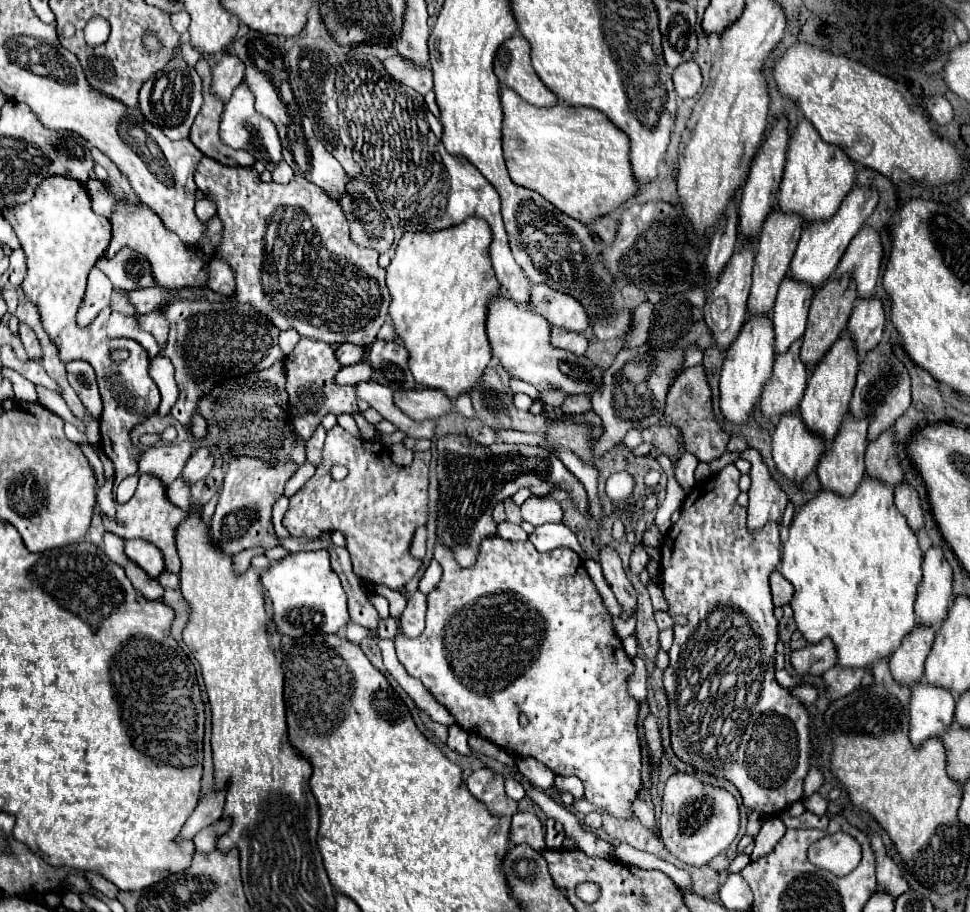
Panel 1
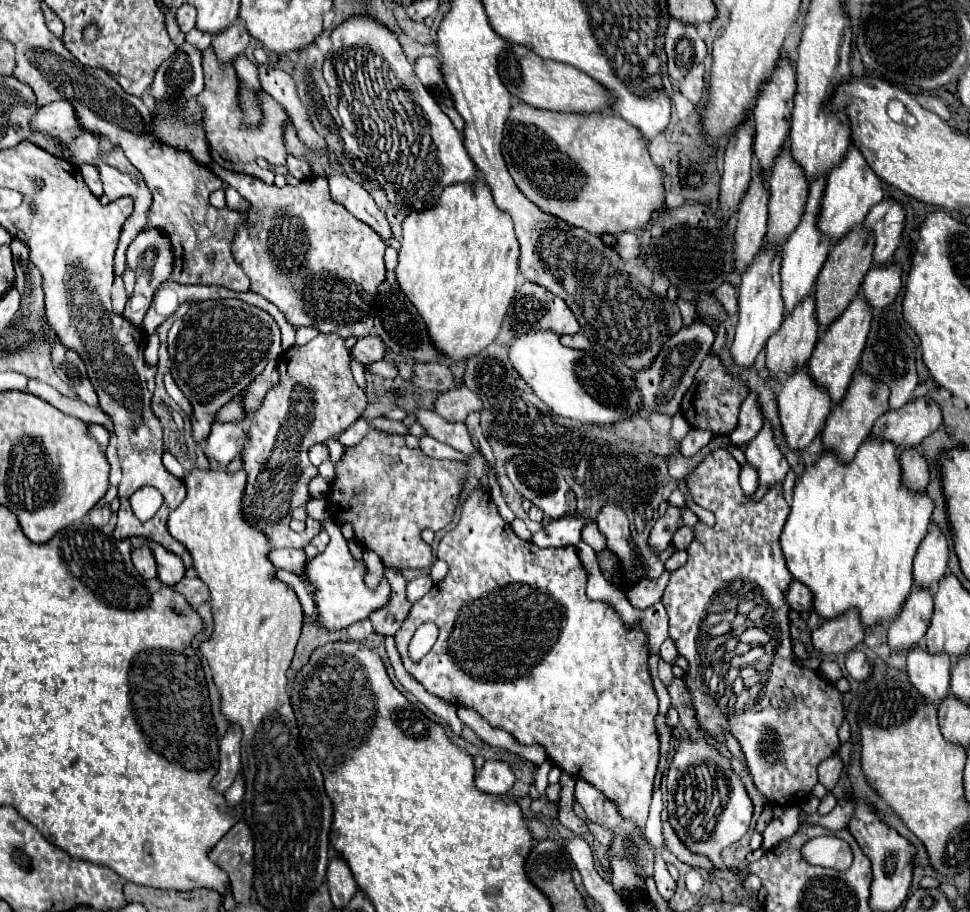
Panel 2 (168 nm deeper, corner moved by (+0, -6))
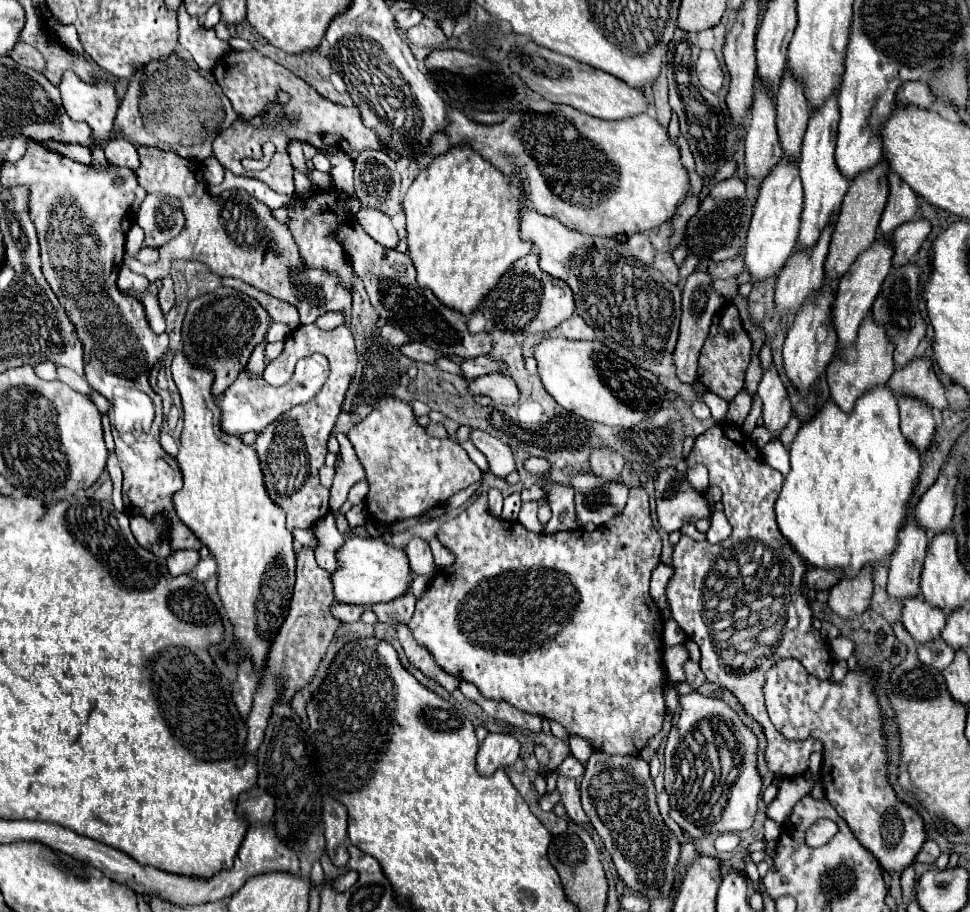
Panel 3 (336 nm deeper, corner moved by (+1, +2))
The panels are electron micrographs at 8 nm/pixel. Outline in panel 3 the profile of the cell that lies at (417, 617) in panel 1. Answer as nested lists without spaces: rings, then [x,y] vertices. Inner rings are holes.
[[[413,538],[405,552],[407,552],[407,560],[411,564],[413,576],[431,576],[437,570],[437,564],[433,562],[431,548],[421,538]]]

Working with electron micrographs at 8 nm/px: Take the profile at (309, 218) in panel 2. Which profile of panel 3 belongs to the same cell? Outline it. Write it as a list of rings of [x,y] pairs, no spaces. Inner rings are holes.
[[[321,152],[329,162],[331,162],[331,172],[329,172],[329,188],[325,190],[315,190],[311,196],[301,198],[299,194],[293,196],[293,202],[289,206],[285,206],[285,210],[289,212],[287,218],[287,228],[299,248],[299,256],[303,260],[305,266],[309,268],[319,268],[323,272],[329,274],[337,274],[341,280],[341,286],[345,286],[349,292],[353,292],[353,280],[355,270],[349,262],[349,256],[345,252],[345,248],[341,246],[341,242],[337,240],[337,232],[349,224],[351,220],[351,210],[345,204],[345,198],[355,198],[353,192],[353,160],[349,160],[349,156],[345,156],[345,152]]]

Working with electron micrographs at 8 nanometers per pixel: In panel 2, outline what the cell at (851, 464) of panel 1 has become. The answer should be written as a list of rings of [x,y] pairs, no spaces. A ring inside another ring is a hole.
[[[858,368],[852,376],[852,382],[850,382],[844,398],[832,406],[832,410],[826,418],[826,424],[822,430],[824,448],[834,448],[842,462],[850,462],[850,458],[856,454],[858,446],[866,440],[866,436],[870,436],[874,420],[878,420],[878,416],[882,416],[882,412],[886,412],[888,396],[890,396],[888,384],[882,384],[880,380],[874,380],[872,376],[866,376],[866,372],[862,372]]]

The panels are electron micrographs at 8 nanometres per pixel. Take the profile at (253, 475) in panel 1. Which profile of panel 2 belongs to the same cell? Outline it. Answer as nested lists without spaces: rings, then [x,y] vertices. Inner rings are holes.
[[[320,334],[304,346],[294,346],[294,350],[292,348],[286,350],[278,358],[280,380],[276,388],[272,388],[266,394],[258,410],[252,414],[250,440],[242,452],[244,470],[248,472],[244,512],[246,512],[246,518],[256,528],[262,528],[270,536],[272,548],[304,548],[322,530],[322,524],[310,516],[306,518],[304,532],[294,532],[290,528],[292,512],[300,506],[306,506],[312,500],[308,492],[308,484],[314,476],[318,476],[318,468],[312,466],[308,458],[308,450],[314,444],[326,442],[328,438],[338,438],[348,426],[352,426],[362,416],[366,408],[366,394],[360,390],[360,386],[352,376],[348,348],[344,346],[344,342],[346,340],[338,334]]]

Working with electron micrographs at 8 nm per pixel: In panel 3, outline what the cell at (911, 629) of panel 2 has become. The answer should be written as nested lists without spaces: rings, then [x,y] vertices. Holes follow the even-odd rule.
[[[909,520],[899,534],[899,546],[889,564],[889,584],[887,594],[899,602],[919,596],[921,568],[925,562],[929,538],[917,526],[915,520]]]

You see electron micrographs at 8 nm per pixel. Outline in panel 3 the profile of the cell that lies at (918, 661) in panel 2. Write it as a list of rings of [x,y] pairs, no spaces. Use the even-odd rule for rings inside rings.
[[[911,598],[903,604],[901,622],[917,644],[931,644],[945,628],[945,612],[933,608],[921,598]]]

